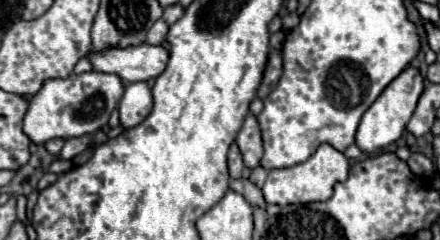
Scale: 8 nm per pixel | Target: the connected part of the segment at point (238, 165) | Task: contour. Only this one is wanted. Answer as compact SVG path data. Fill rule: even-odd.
M232 145L230 151L228 151L228 169L230 169L230 177L232 179L238 179L242 175L244 161L242 161L242 155L240 155L238 145Z

